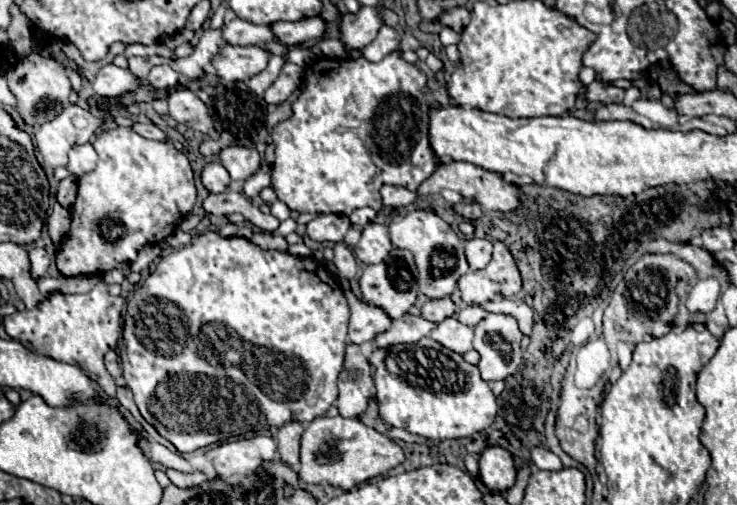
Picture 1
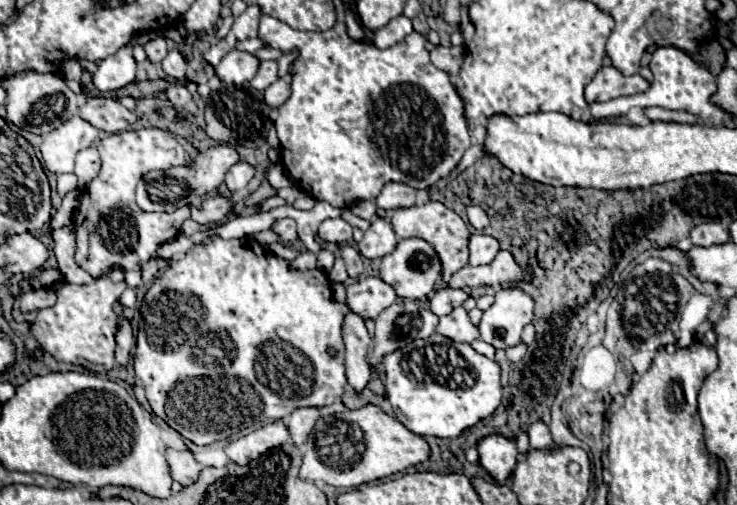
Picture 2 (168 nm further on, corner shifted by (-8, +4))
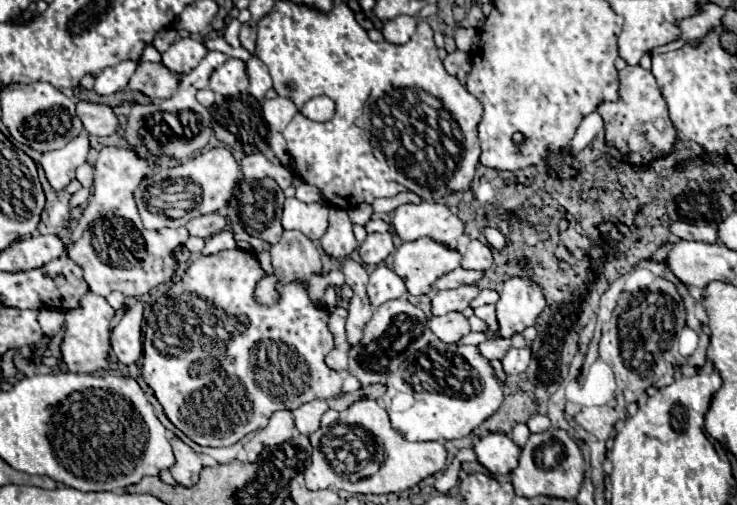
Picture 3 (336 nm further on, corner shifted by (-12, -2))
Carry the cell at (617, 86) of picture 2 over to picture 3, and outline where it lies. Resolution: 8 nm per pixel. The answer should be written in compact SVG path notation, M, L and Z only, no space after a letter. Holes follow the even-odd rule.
M626 66L620 72L620 100L600 104L598 114L606 126L606 144L616 148L630 164L646 166L658 158L658 154L670 154L672 146L676 144L676 128L672 126L668 106L656 84L656 78L642 66Z

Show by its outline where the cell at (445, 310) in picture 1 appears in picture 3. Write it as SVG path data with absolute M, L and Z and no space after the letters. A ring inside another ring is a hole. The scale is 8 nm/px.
M470 284L470 286L458 286L454 290L444 290L436 292L432 296L432 314L434 316L444 316L448 312L462 312L468 308L468 304L480 294L480 288Z

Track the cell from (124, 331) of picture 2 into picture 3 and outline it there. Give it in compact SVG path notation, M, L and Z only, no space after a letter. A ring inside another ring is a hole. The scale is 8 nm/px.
M132 302L114 328L112 348L122 364L134 364L142 356L142 302Z

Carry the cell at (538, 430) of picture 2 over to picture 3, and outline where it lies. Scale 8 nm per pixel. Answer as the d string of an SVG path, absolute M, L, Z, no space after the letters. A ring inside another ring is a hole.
M532 414L530 420L528 420L526 424L528 424L530 432L544 432L544 430L550 428L550 420L548 420L548 416L542 416L542 414Z

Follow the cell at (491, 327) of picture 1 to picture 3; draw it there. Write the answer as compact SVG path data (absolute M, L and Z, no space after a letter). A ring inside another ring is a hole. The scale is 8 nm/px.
M512 276L504 282L500 300L496 304L500 332L496 336L510 338L528 326L534 326L546 300L542 288L528 276Z

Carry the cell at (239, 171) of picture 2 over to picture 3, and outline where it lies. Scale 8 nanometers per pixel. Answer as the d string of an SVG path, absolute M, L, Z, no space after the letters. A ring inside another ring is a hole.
M250 154L244 156L242 160L242 172L248 180L262 180L266 176L274 178L282 188L284 184L288 184L288 180L292 182L292 174L288 168L284 168L278 160L268 160L264 154Z

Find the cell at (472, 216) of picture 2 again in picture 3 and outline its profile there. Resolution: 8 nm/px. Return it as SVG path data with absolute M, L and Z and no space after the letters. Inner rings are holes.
M486 227L484 235L491 247L498 251L504 248L506 244L505 237L497 228Z

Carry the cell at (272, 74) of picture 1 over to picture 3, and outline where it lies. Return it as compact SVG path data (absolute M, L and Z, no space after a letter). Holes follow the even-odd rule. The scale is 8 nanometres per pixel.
M256 54L250 56L250 60L246 62L246 74L250 78L250 86L248 92L256 98L262 100L264 94L272 88L272 78L268 68L264 66L264 62L260 62L260 58L256 58Z

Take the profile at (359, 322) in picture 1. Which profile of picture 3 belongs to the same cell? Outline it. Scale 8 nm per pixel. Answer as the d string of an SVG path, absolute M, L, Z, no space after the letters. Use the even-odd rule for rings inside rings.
M386 264L376 266L376 270L370 274L370 282L368 282L368 296L370 296L372 306L380 306L386 300L402 298L404 294L406 294L404 280Z

